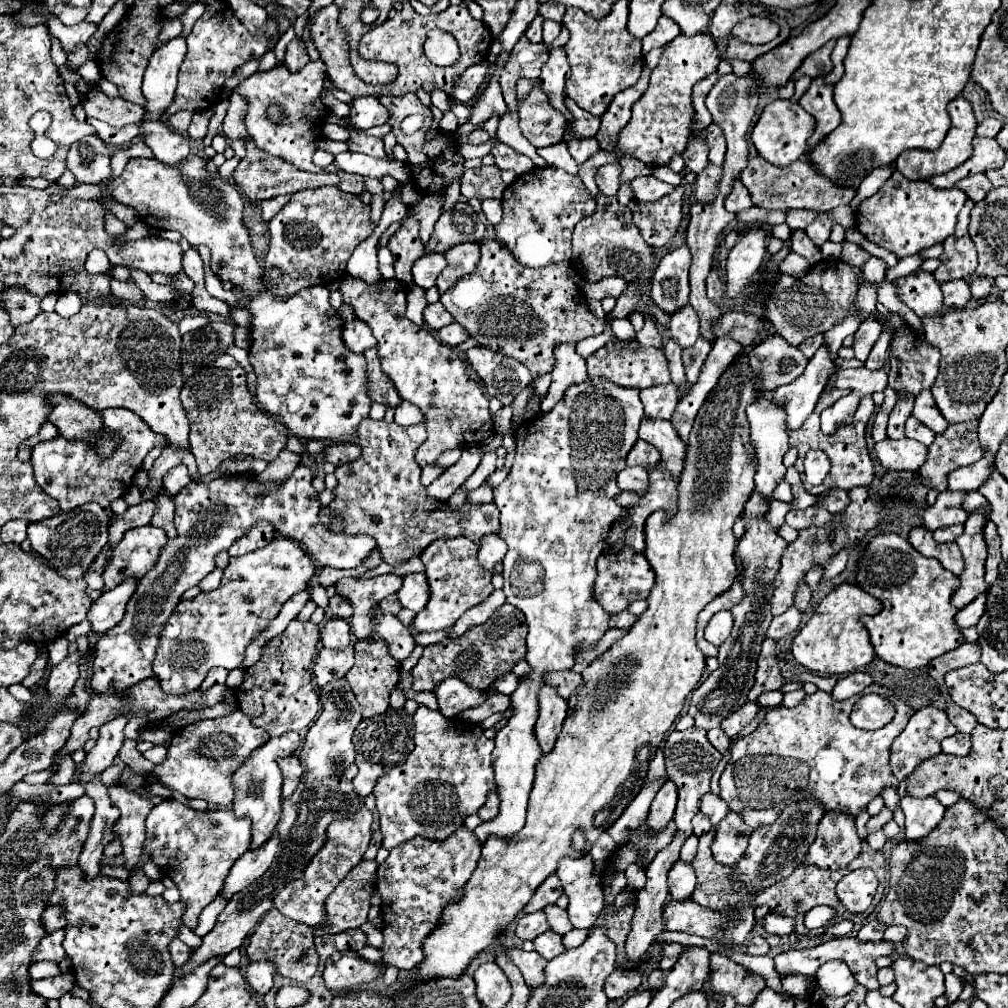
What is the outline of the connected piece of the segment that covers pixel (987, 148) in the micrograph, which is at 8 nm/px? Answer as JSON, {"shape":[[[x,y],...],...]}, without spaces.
{"shape":[[[976,136],[972,146],[974,146],[974,152],[964,164],[960,164],[958,168],[954,168],[954,170],[950,170],[946,174],[932,176],[932,178],[928,178],[928,182],[934,188],[952,188],[958,180],[962,180],[962,178],[966,178],[970,174],[986,172],[990,168],[1000,168],[1004,164],[1006,150],[996,140]]]}

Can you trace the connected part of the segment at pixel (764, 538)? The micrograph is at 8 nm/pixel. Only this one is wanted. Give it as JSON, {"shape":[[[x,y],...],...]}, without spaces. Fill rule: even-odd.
{"shape":[[[752,492],[744,510],[746,534],[742,536],[742,540],[738,540],[738,554],[744,562],[744,570],[740,574],[744,576],[742,586],[746,590],[746,598],[730,610],[734,616],[734,628],[730,638],[720,646],[720,654],[718,654],[720,666],[694,690],[690,708],[688,708],[688,714],[696,720],[696,726],[702,730],[716,728],[722,722],[722,718],[728,718],[730,712],[738,710],[738,706],[746,702],[746,694],[750,692],[754,684],[756,660],[758,660],[766,630],[772,622],[772,614],[770,614],[770,594],[774,592],[772,580],[780,570],[780,560],[788,546],[786,540],[778,534],[778,528],[772,528],[764,520],[768,510],[770,510],[770,500],[766,500],[758,492]]]}

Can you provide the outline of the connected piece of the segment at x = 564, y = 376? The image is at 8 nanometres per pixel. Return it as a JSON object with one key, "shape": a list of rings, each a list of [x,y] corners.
{"shape":[[[562,344],[558,346],[558,350],[554,350],[554,356],[556,356],[556,364],[552,372],[552,386],[548,390],[546,400],[540,406],[542,412],[550,412],[562,400],[568,386],[588,380],[586,360],[576,354],[574,346]]]}

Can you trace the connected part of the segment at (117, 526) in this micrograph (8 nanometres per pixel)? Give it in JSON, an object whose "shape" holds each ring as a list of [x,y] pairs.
{"shape":[[[150,500],[150,502],[142,502],[142,504],[138,504],[138,506],[128,508],[126,512],[118,514],[118,516],[112,520],[110,530],[108,530],[108,532],[110,532],[110,546],[108,546],[108,550],[106,550],[106,564],[110,562],[112,550],[118,546],[118,542],[122,540],[122,536],[124,536],[128,530],[132,530],[132,528],[150,524],[150,518],[152,518],[154,510],[156,510],[154,500]]]}

